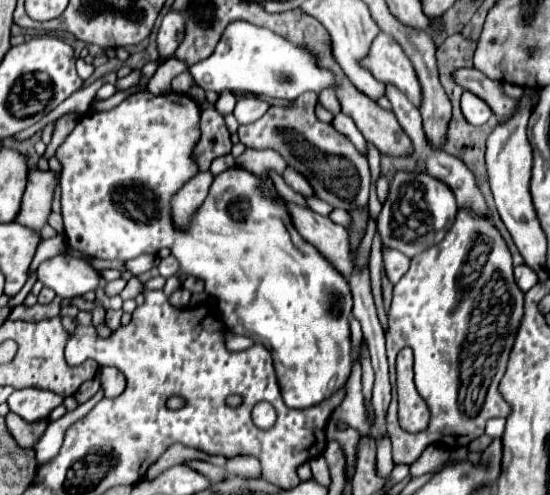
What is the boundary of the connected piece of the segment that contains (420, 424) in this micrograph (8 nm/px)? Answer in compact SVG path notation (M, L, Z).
M405 347L397 355L397 393L399 393L399 421L407 431L423 431L429 423L429 409L413 383L413 351Z

